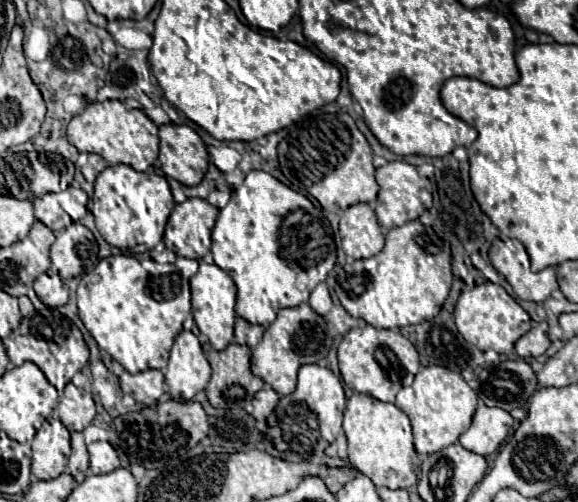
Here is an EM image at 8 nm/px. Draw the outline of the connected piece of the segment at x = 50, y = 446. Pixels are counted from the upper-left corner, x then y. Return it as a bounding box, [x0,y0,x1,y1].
[31,418,71,480]

